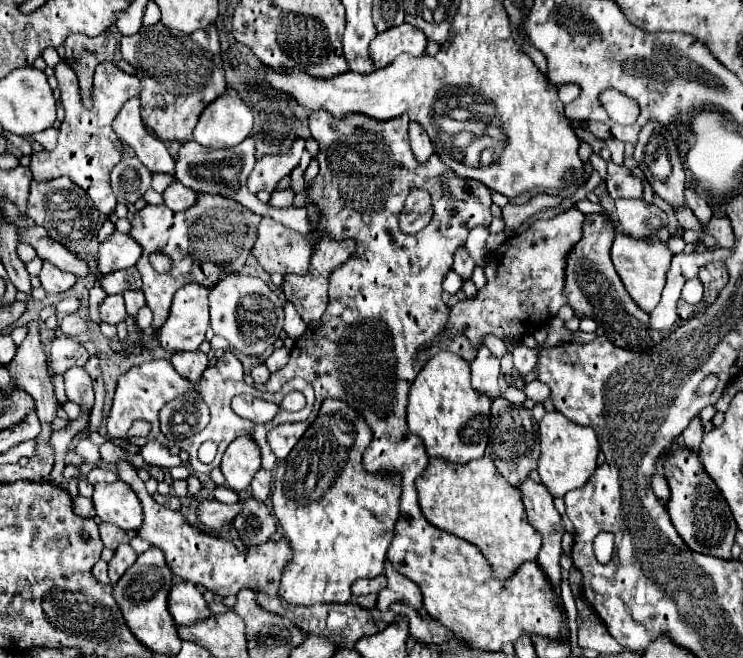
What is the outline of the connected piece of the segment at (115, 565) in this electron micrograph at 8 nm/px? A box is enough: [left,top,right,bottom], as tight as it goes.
[108,545,136,585]

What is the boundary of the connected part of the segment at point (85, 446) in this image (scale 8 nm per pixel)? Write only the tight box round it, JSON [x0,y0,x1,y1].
[74,437,100,463]

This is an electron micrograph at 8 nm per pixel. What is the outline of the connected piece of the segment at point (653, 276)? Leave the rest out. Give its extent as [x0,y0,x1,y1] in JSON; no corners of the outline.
[612,233,672,313]

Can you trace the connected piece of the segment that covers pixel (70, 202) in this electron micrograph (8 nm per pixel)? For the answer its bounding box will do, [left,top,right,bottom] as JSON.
[28,177,98,257]

